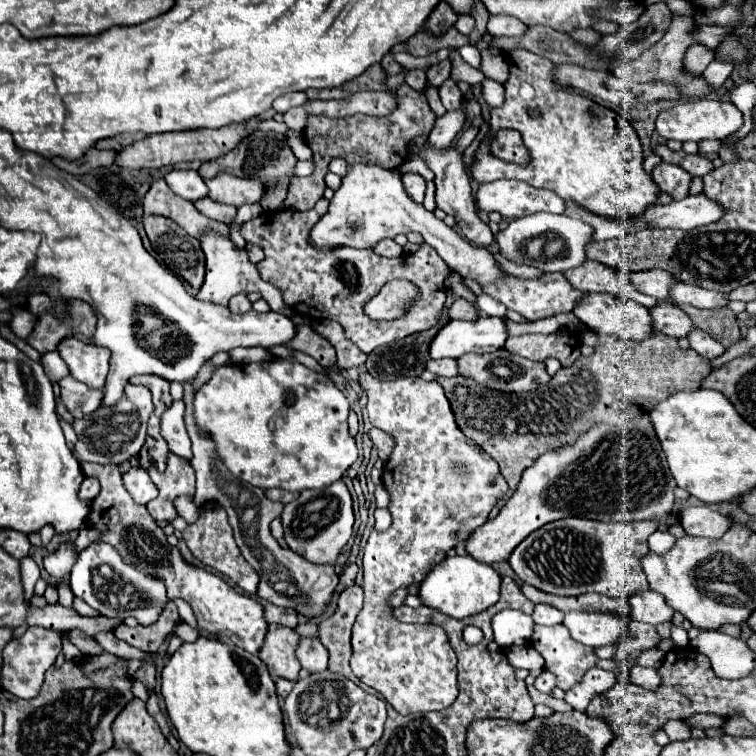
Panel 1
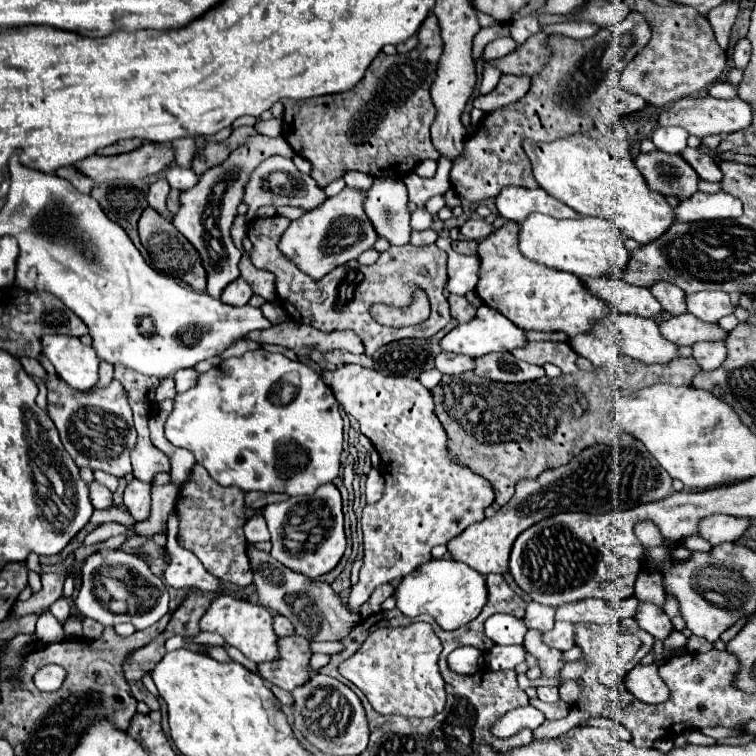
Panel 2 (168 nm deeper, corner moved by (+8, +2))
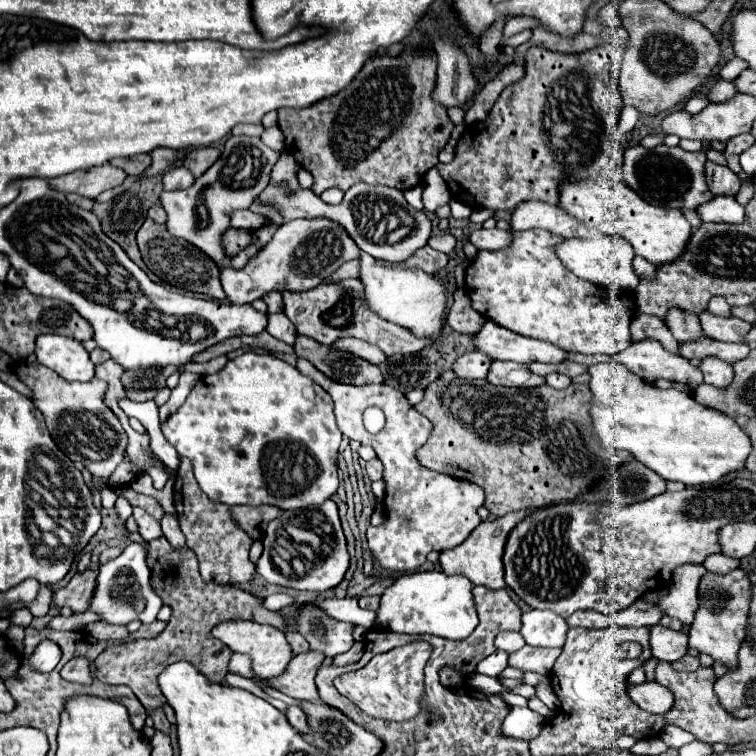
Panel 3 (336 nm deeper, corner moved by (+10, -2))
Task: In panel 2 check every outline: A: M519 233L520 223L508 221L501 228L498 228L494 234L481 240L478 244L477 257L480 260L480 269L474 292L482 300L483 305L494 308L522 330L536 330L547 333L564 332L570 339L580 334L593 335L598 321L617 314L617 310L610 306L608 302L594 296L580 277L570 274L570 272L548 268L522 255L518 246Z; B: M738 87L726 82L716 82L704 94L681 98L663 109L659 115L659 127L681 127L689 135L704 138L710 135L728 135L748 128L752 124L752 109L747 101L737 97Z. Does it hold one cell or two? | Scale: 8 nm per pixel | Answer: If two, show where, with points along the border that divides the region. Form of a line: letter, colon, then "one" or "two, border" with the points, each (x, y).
A: one
B: two, border (705, 94), (721, 98), (736, 97)

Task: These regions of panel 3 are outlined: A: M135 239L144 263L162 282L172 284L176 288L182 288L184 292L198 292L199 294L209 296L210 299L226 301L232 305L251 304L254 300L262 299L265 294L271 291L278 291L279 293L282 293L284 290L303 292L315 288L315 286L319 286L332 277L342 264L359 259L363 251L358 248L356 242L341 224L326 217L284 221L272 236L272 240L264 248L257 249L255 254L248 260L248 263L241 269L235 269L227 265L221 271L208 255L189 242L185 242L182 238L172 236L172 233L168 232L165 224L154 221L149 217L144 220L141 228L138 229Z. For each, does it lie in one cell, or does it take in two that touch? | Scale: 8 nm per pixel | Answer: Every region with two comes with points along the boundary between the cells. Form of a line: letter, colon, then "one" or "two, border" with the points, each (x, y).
A: two, border (221, 271), (219, 274), (220, 285), (225, 293), (226, 300)

